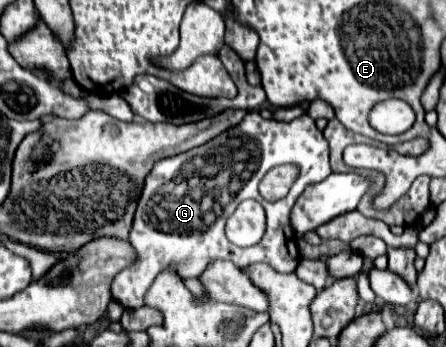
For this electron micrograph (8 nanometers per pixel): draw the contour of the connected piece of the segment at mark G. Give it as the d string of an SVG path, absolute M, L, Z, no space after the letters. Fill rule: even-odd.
M257 110L247 112L237 128L229 128L221 136L209 140L209 144L159 160L145 180L133 230L129 234L129 242L137 250L139 260L115 276L111 288L113 298L127 310L145 306L145 292L151 288L155 276L169 264L187 270L199 268L199 276L213 260L229 260L239 268L263 262L283 274L295 272L301 254L297 236L289 224L291 208L307 186L325 180L331 172L327 140L311 116L279 122L265 120ZM279 164L297 164L299 176L283 200L267 202L261 198L257 186L261 178ZM245 198L263 204L267 212L267 232L257 246L237 248L225 238L223 228L225 220Z

